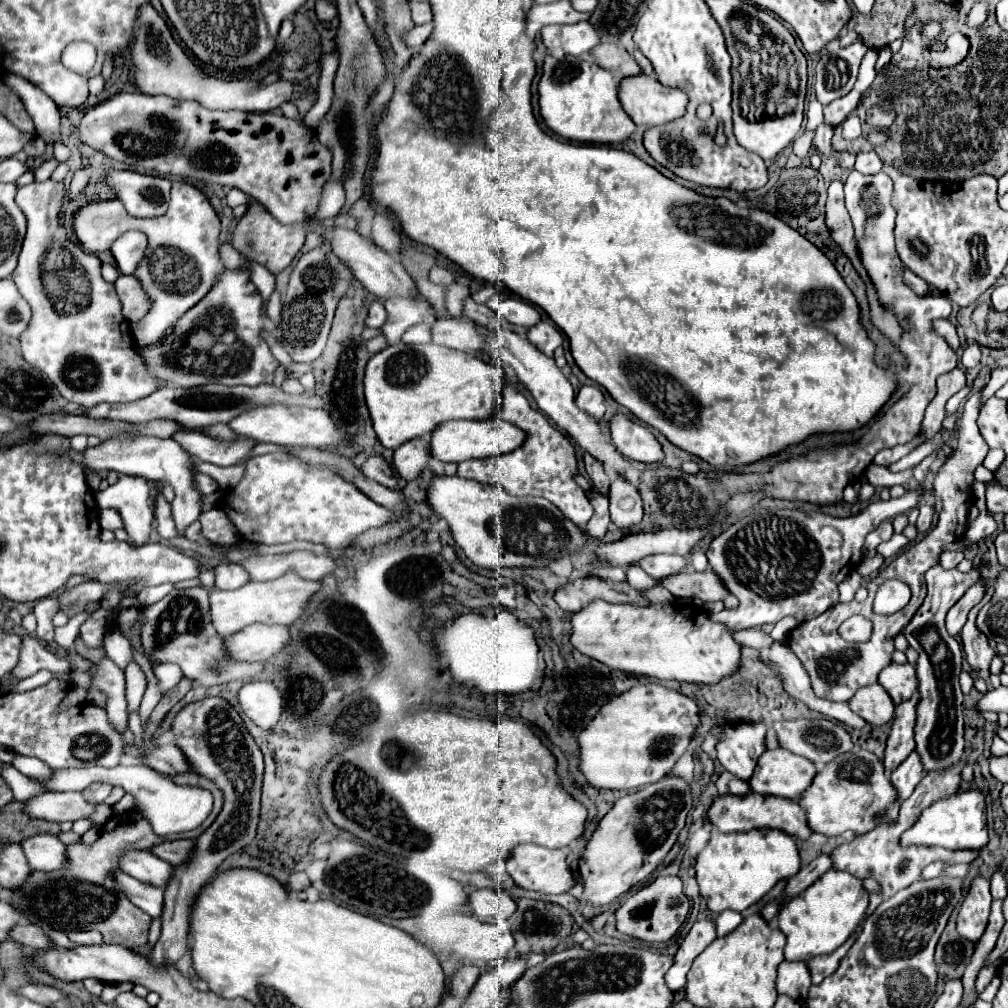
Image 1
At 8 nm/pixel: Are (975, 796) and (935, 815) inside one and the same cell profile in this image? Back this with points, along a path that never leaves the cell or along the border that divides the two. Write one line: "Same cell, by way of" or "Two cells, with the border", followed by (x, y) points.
Same cell, by way of (953, 806)

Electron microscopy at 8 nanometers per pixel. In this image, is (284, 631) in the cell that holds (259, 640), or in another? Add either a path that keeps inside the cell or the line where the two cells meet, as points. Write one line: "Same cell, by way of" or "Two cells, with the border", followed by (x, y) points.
Same cell, by way of (271, 638)

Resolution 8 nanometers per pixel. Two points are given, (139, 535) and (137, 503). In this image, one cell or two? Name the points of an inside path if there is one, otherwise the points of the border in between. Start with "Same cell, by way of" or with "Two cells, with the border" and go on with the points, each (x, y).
Same cell, by way of (135, 519)

